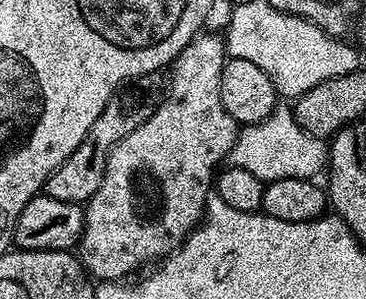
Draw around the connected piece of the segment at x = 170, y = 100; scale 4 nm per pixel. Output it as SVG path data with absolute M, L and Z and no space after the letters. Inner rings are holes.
M200 33L192 38L190 44L175 57L175 61L169 67L171 87L167 90L168 98L159 107L156 105L152 109L151 115L141 125L133 128L133 132L129 132L125 137L120 138L117 145L111 149L105 164L105 176L101 180L101 188L97 188L95 195L85 203L83 237L79 239L77 254L83 263L84 270L87 271L92 279L105 282L118 282L130 279L136 272L158 263L166 258L167 255L179 249L183 245L183 241L189 237L191 231L203 221L203 210L207 207L208 197L213 190L213 179L216 177L217 167L226 159L230 150L234 148L241 129L239 123L233 120L233 116L229 116L229 112L225 112L225 104L221 104L221 72L223 71L223 63L229 57L224 39L220 35L218 38L215 34L207 33Z

